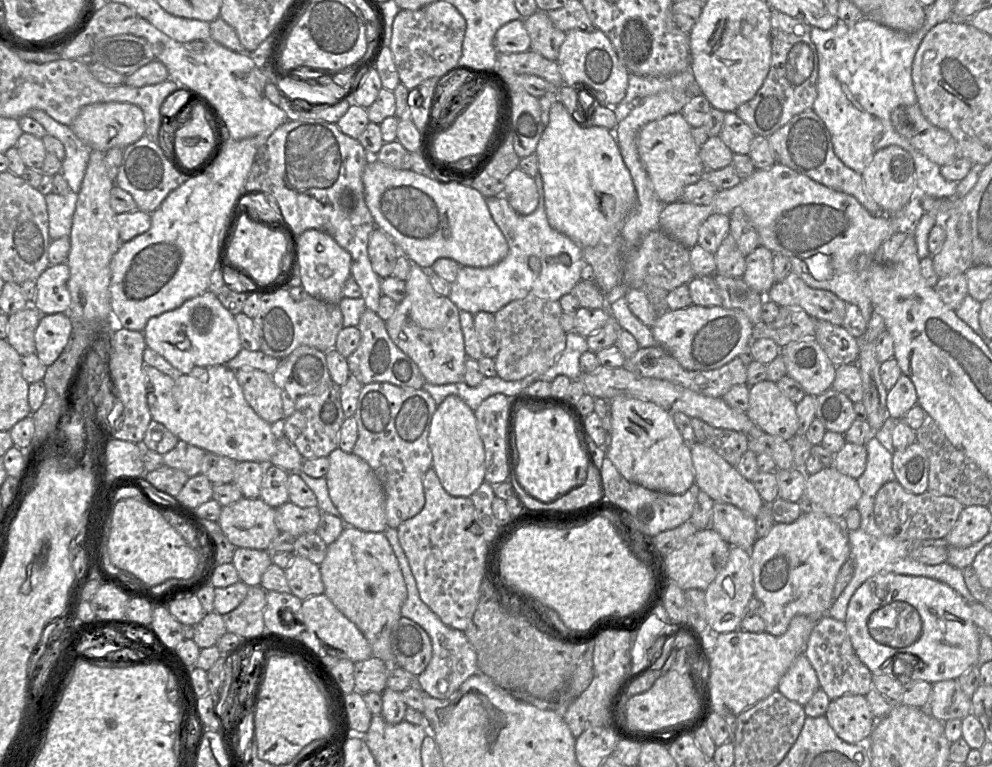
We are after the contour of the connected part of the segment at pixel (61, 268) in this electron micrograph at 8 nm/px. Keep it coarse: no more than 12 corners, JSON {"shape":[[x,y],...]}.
{"shape":[[66,263],[49,265],[36,279],[29,304],[41,314],[68,313]]}

